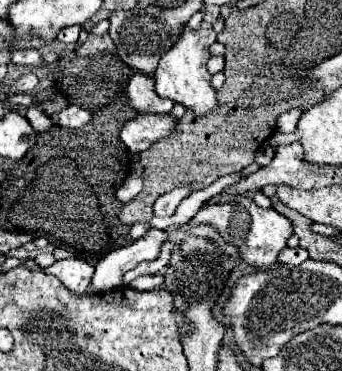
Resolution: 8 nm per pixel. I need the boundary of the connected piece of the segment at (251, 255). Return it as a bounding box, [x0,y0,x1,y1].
[189,194,293,268]

